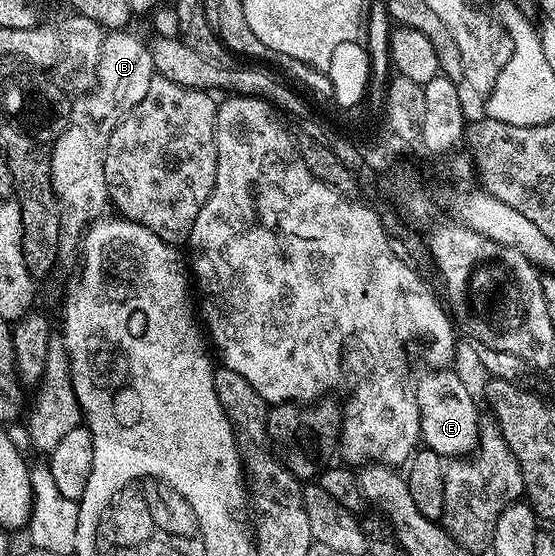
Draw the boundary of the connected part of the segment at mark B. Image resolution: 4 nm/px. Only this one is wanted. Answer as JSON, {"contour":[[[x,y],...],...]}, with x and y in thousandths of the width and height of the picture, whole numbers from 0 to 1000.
{"contour":[[[223,50],[218,54],[196,54],[186,63],[186,77],[182,79],[182,101],[175,115],[175,129],[171,131],[171,153],[157,164],[155,169],[144,169],[130,182],[128,205],[121,212],[121,228],[110,237],[110,245],[103,252],[103,259],[92,275],[92,329],[99,340],[99,347],[106,351],[106,376],[114,388],[114,417],[112,426],[141,430],[146,421],[146,410],[159,403],[187,390],[196,378],[196,358],[193,354],[193,333],[189,331],[189,266],[196,259],[196,245],[204,245],[204,237],[211,230],[211,223],[220,212],[234,201],[241,191],[254,187],[254,180],[261,180],[261,165],[268,165],[268,151],[283,138],[279,131],[279,117],[276,115],[276,101],[272,99],[272,85],[263,74],[256,76],[247,63],[241,61],[241,52]]]}

